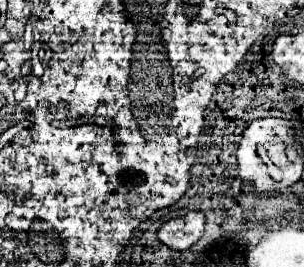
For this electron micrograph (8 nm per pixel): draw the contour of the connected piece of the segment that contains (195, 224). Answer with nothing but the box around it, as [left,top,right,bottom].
[159,212,205,250]

